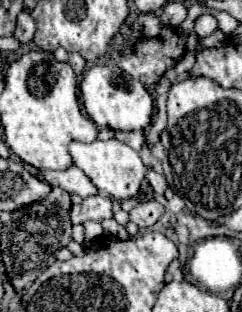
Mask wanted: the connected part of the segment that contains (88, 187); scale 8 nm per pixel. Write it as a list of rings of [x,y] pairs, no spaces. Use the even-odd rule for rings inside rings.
[[[72,165],[66,171],[42,171],[42,177],[44,177],[46,183],[58,185],[58,187],[62,187],[68,193],[78,193],[82,199],[92,197],[92,195],[98,193],[96,185],[76,165]]]

